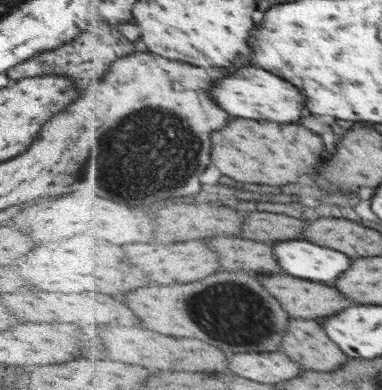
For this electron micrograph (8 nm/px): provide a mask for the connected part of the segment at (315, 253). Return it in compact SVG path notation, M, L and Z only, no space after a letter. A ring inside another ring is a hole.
M305 240L277 241L273 252L277 252L277 262L291 276L335 282L349 266L351 260L337 250L323 248Z

